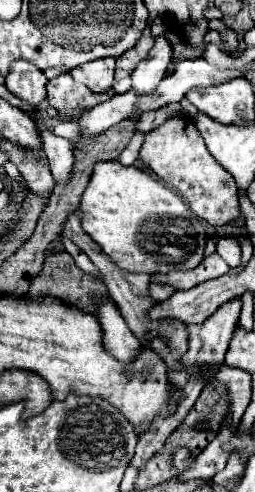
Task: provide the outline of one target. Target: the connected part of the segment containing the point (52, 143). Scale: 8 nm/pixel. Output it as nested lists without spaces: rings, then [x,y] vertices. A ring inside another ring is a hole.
[[[36,124],[38,134],[42,138],[42,150],[48,160],[50,172],[56,182],[66,182],[74,164],[74,154],[72,154],[72,144],[66,138],[60,138],[52,134],[44,124]]]

